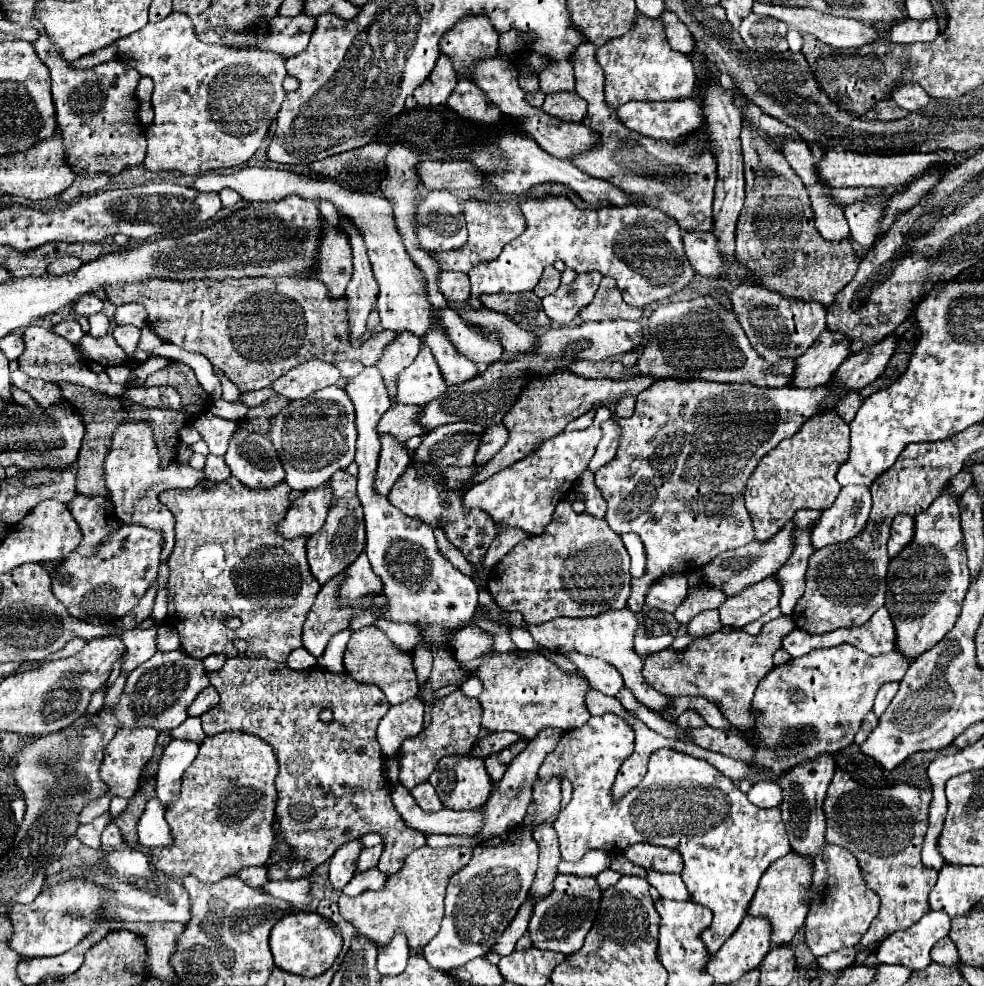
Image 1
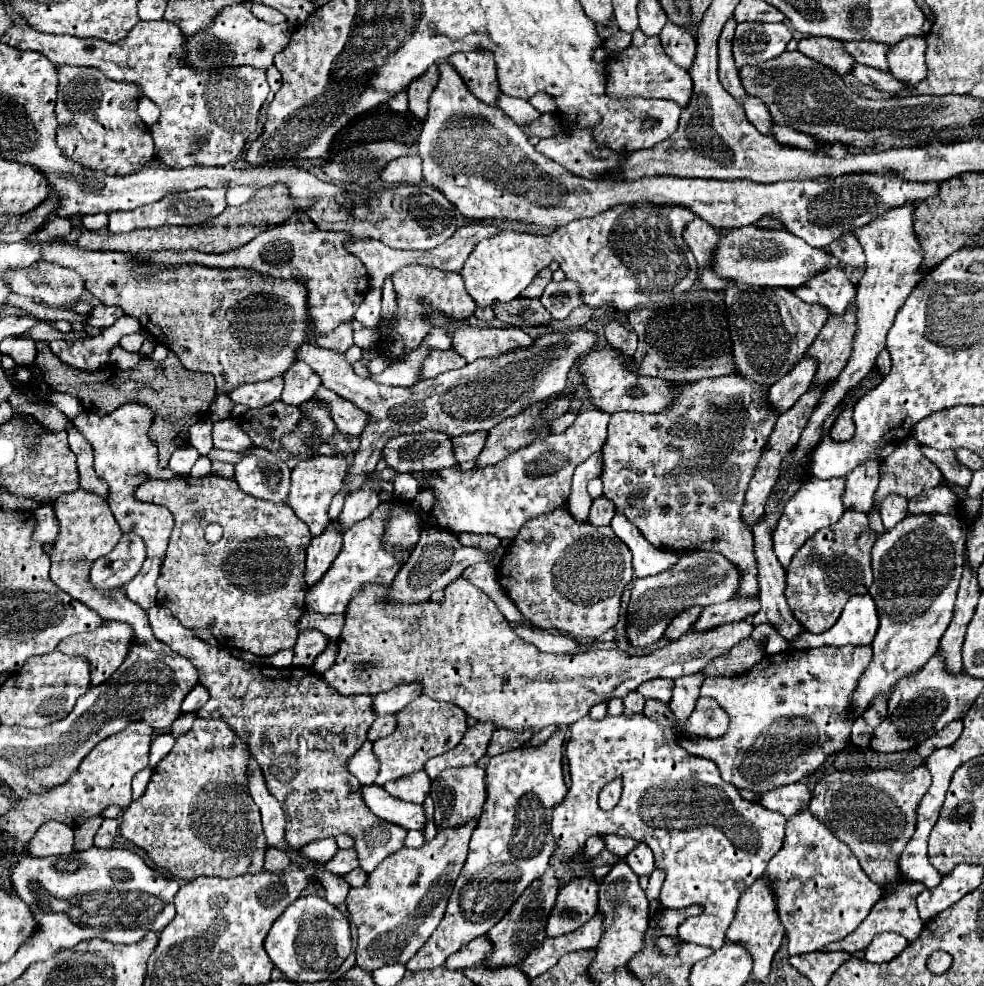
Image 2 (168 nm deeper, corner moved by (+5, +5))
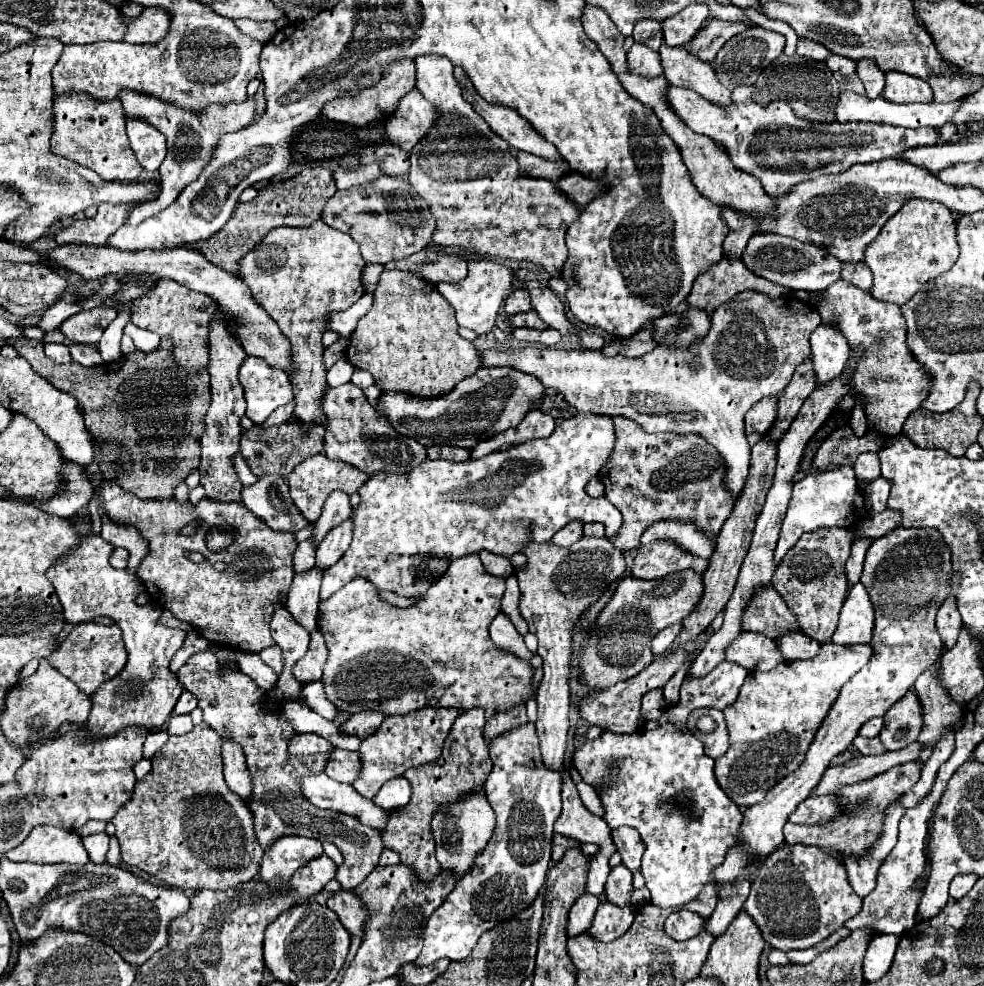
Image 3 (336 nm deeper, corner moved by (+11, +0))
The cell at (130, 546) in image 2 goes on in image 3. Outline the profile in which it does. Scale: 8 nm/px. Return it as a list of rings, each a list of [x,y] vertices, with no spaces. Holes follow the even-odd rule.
[[[115,549],[115,551],[111,553],[111,559],[109,559],[111,567],[115,567],[115,569],[125,569],[125,567],[127,567],[127,561],[129,561],[127,549]]]

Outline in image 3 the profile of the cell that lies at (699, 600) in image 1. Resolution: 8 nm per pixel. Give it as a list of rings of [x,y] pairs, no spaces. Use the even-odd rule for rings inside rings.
[[[677,623],[677,625],[671,625],[669,629],[663,629],[661,633],[657,633],[657,637],[653,639],[653,653],[657,655],[657,653],[663,653],[665,649],[669,649],[669,645],[671,645],[673,639],[677,637],[679,629],[681,629],[681,625]]]

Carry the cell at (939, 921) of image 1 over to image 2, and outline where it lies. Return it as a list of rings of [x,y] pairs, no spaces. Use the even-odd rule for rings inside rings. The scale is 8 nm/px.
[[[883,932],[883,934],[875,936],[873,942],[867,946],[865,960],[873,962],[873,964],[883,964],[883,962],[889,962],[895,956],[899,956],[907,946],[909,946],[909,942],[903,936],[899,936],[895,932]]]

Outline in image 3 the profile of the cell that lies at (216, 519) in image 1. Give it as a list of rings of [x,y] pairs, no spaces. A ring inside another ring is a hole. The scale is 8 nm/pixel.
[[[103,481],[99,487],[95,487],[95,499],[103,501],[105,515],[117,523],[117,525],[133,525],[145,541],[149,541],[149,553],[143,557],[141,565],[137,567],[137,577],[145,583],[145,589],[149,597],[159,603],[163,609],[169,607],[169,611],[185,623],[191,623],[207,641],[217,643],[221,647],[235,647],[245,653],[259,653],[271,645],[275,645],[271,633],[269,633],[269,621],[275,613],[275,603],[285,603],[285,595],[289,591],[289,585],[295,577],[293,573],[293,553],[297,549],[297,543],[291,533],[273,533],[271,529],[265,529],[257,517],[253,517],[243,505],[225,505],[221,501],[209,501],[207,497],[197,505],[193,511],[191,503],[177,503],[175,497],[167,501],[141,501],[137,497],[129,497],[117,483]],[[197,519],[201,527],[195,535],[185,537],[181,535],[181,529]],[[209,525],[237,525],[237,545],[233,549],[225,549],[225,553],[209,553],[205,549],[205,533]],[[185,551],[199,551],[207,557],[203,563],[191,563],[185,557]],[[217,561],[227,563],[225,571],[217,571],[213,565]]]

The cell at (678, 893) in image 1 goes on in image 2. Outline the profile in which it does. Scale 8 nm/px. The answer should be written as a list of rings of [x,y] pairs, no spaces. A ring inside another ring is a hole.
[[[639,844],[627,858],[625,862],[631,866],[631,870],[637,874],[637,876],[649,876],[653,870],[655,870],[655,858],[653,858],[653,852],[647,844]]]

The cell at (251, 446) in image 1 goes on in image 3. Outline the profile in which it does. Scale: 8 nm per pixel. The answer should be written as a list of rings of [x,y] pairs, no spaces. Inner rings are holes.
[[[277,475],[259,477],[251,487],[243,487],[243,505],[273,531],[297,533],[311,525],[295,507],[287,483]]]

